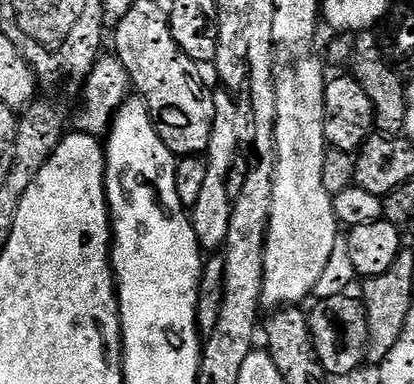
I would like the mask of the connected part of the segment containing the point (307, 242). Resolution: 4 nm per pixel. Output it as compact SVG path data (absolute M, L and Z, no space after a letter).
M308 57L300 65L293 81L281 80L276 87L278 95L278 115L276 116L276 179L274 199L268 220L268 238L264 244L264 290L261 306L275 311L281 307L296 307L303 297L312 293L312 288L324 277L332 252L336 249L336 206L333 194L326 191L322 183L322 163L324 162L324 77L325 62L316 57Z

